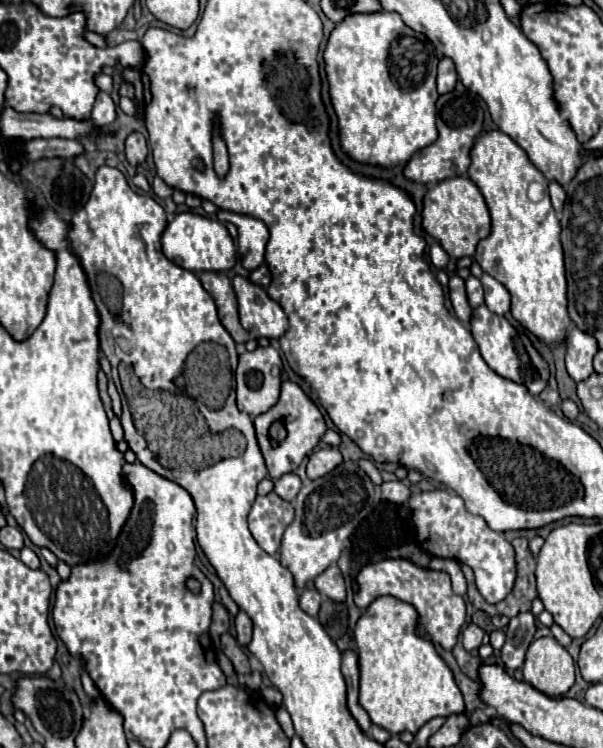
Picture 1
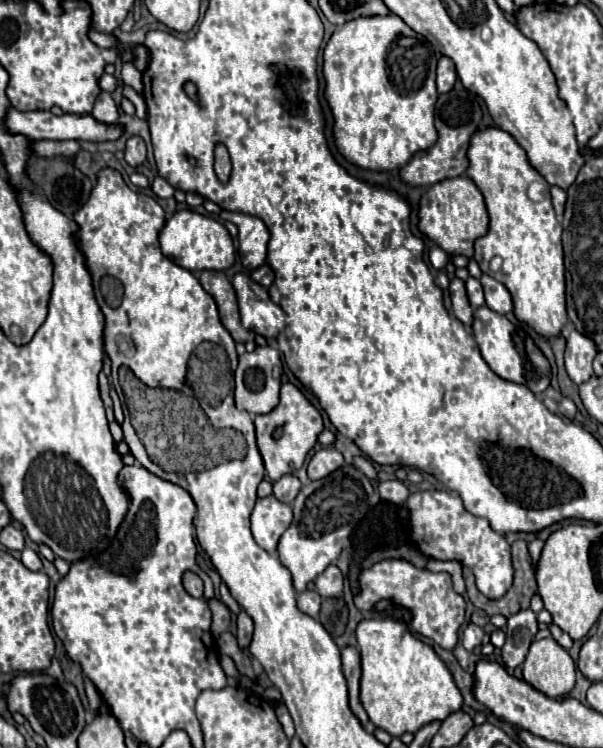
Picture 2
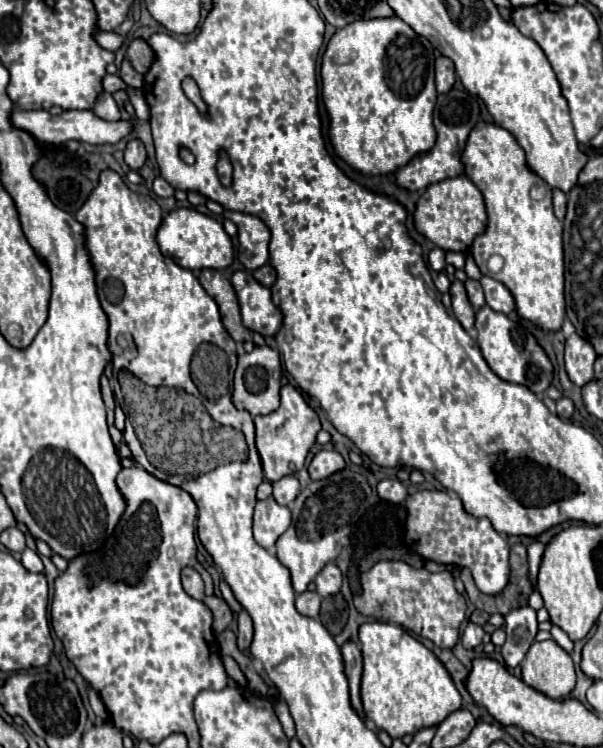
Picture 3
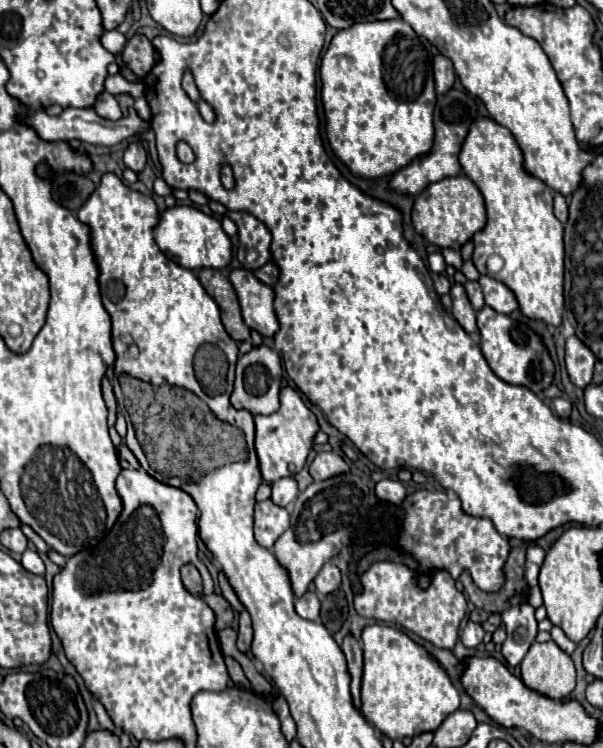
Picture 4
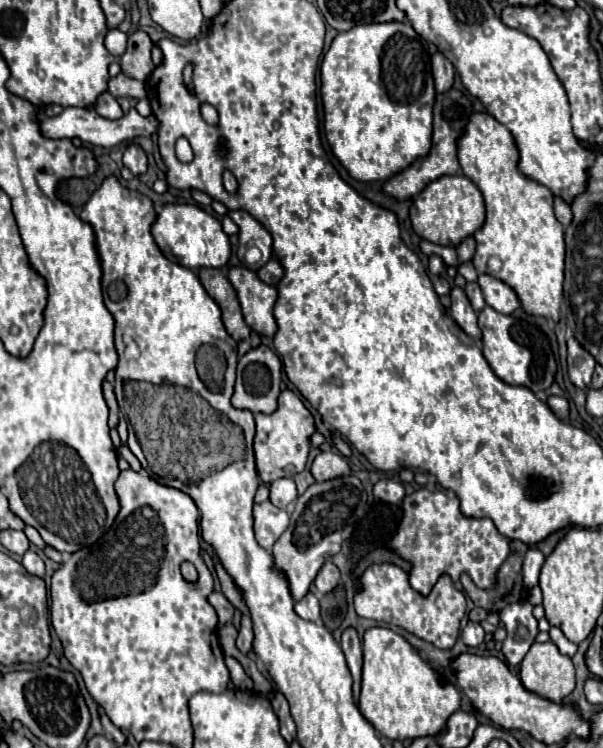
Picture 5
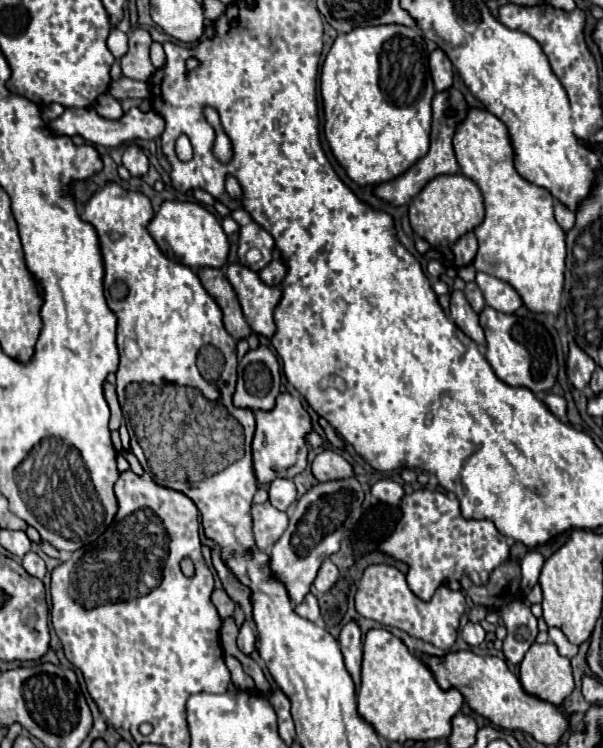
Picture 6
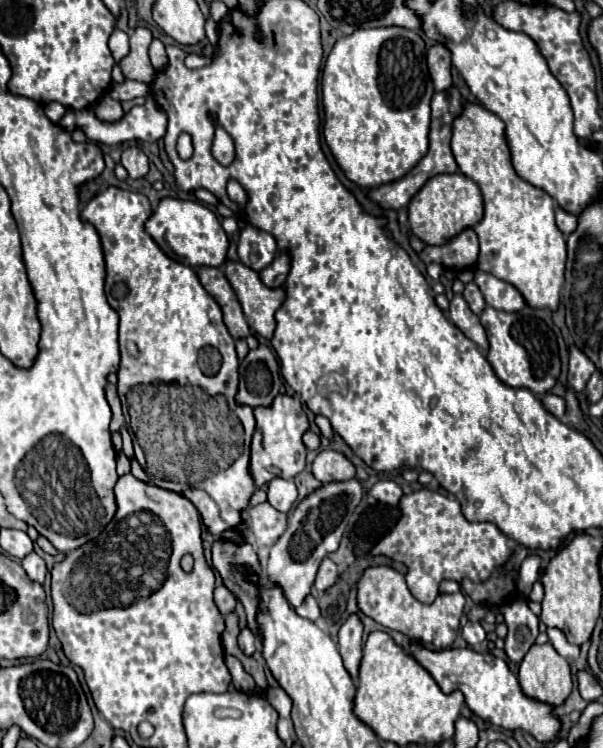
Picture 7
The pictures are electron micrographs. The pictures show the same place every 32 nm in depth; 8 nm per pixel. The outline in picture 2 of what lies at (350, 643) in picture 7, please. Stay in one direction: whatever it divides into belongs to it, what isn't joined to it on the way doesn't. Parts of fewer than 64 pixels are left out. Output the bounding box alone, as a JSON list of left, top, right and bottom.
[342,646,370,728]

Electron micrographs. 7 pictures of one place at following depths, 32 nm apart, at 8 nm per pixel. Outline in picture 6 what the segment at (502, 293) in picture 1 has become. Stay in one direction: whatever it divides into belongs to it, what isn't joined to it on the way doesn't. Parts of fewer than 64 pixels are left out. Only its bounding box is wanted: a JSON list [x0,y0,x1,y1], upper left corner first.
[476,272,522,314]

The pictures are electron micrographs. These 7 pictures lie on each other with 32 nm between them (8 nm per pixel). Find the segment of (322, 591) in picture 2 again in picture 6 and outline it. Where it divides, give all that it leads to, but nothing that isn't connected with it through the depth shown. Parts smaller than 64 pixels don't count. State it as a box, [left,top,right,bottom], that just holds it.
[314,558,340,592]

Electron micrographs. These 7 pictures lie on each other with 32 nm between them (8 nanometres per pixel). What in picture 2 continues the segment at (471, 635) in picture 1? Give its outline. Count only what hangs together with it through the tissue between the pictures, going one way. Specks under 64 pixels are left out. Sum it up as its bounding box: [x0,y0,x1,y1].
[462,624,484,650]

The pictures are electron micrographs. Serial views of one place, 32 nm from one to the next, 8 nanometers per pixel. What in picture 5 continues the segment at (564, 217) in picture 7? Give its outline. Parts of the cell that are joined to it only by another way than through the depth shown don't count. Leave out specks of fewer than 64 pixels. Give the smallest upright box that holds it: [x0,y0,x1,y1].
[554,198,572,226]

